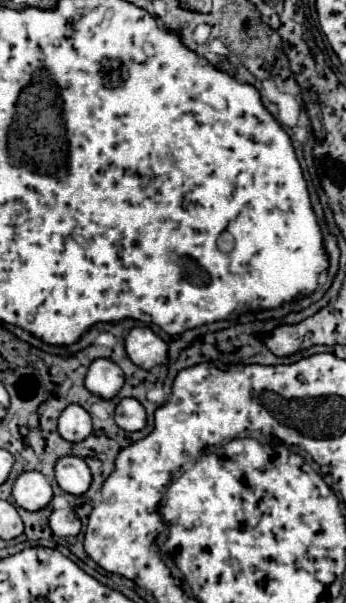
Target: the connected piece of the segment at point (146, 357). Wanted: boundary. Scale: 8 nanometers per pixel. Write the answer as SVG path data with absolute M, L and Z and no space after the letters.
M146 326L132 328L128 332L126 350L130 360L144 370L152 370L154 366L164 364L168 358L168 344Z

